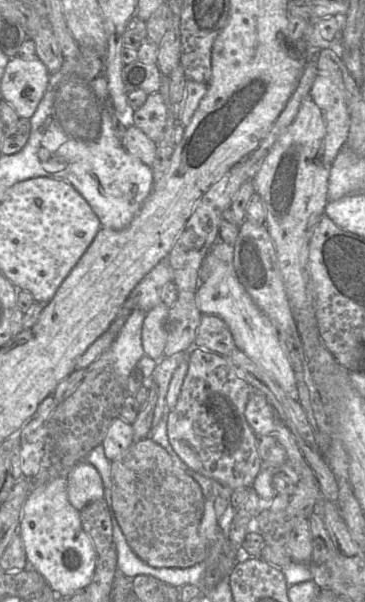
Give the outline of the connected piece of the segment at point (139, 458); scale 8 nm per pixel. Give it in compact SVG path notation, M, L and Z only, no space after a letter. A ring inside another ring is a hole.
M150 437L134 441L118 458L111 461L112 503L110 513L115 515L118 524L133 552L145 563L156 568L187 568L203 561L208 554L204 539L199 535L198 528L204 513L205 498L200 485L182 469L178 468L170 454L161 445L155 443Z

